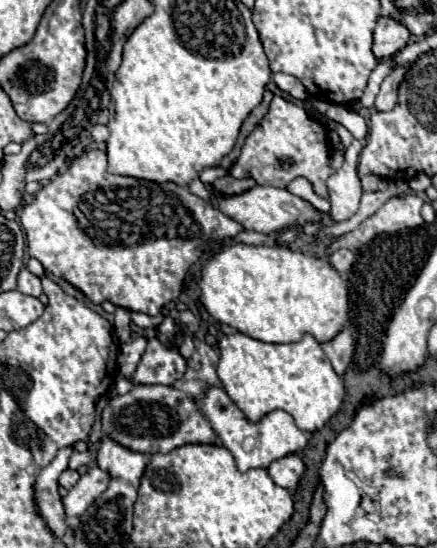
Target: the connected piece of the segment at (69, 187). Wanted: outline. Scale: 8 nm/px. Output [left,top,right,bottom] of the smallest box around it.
[20,150,242,316]

